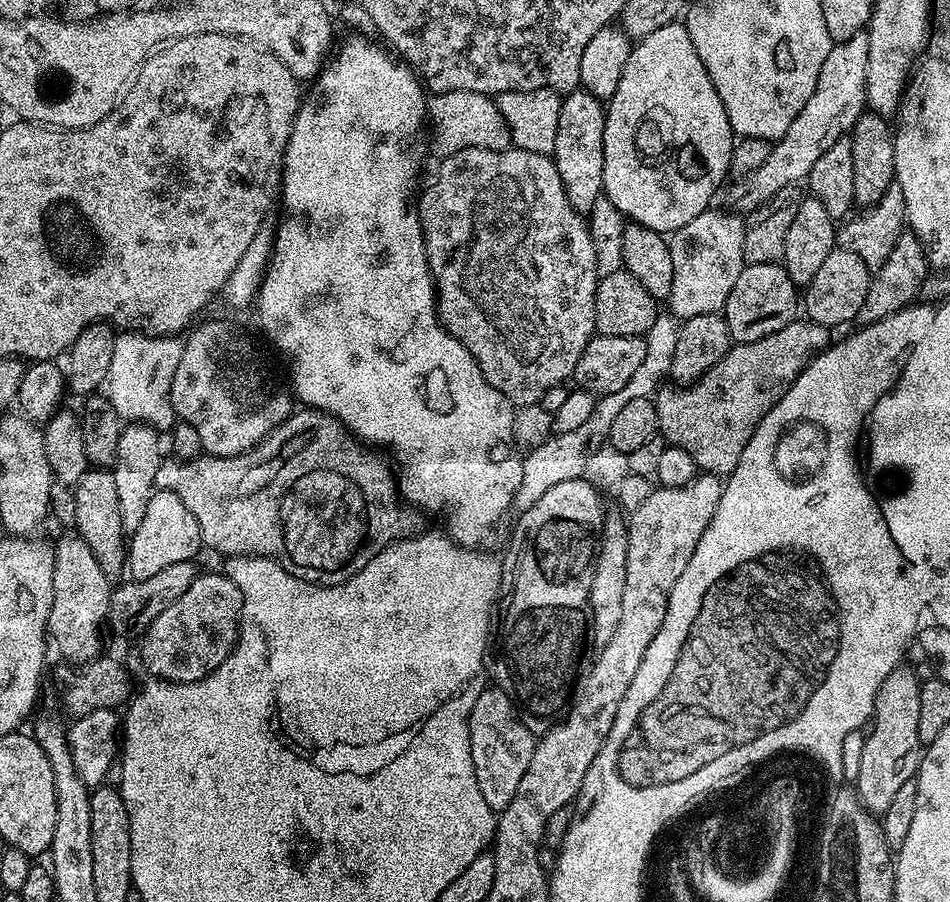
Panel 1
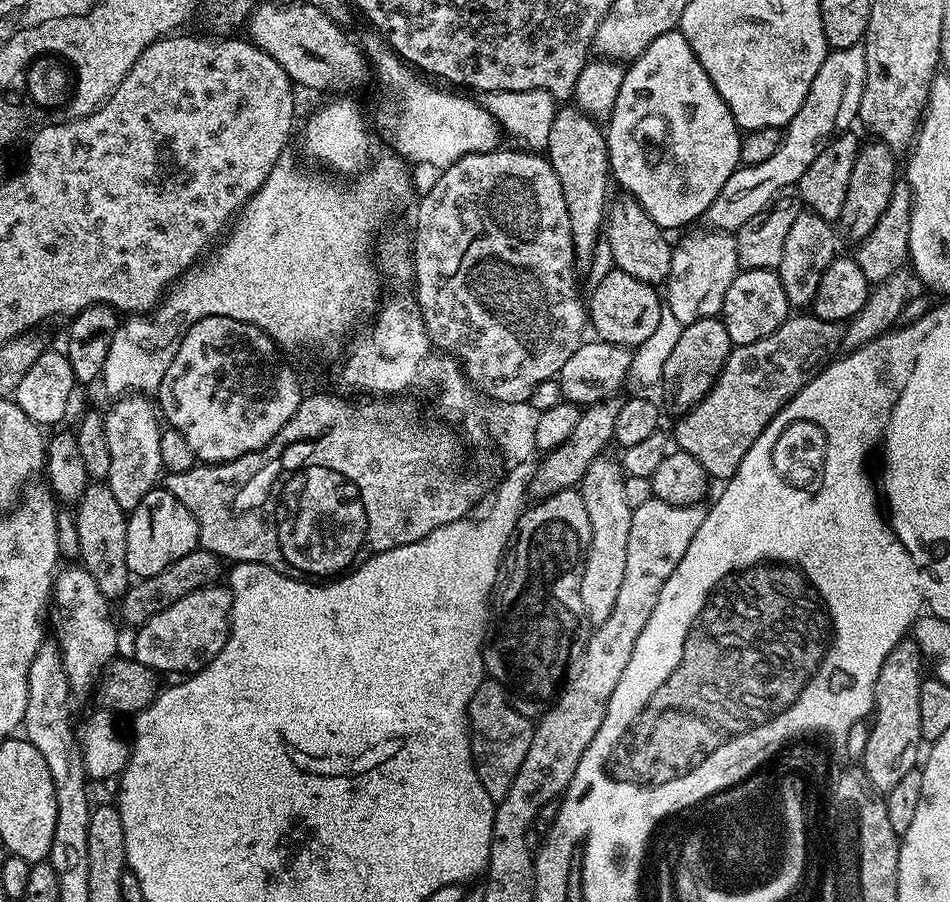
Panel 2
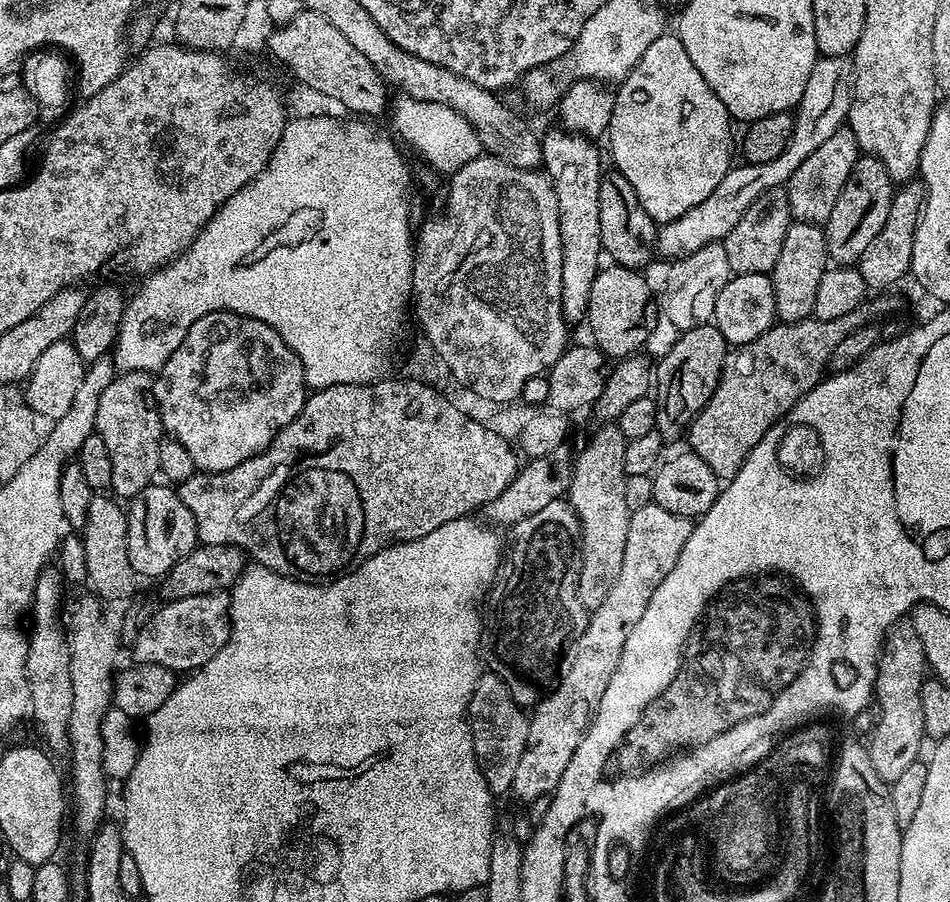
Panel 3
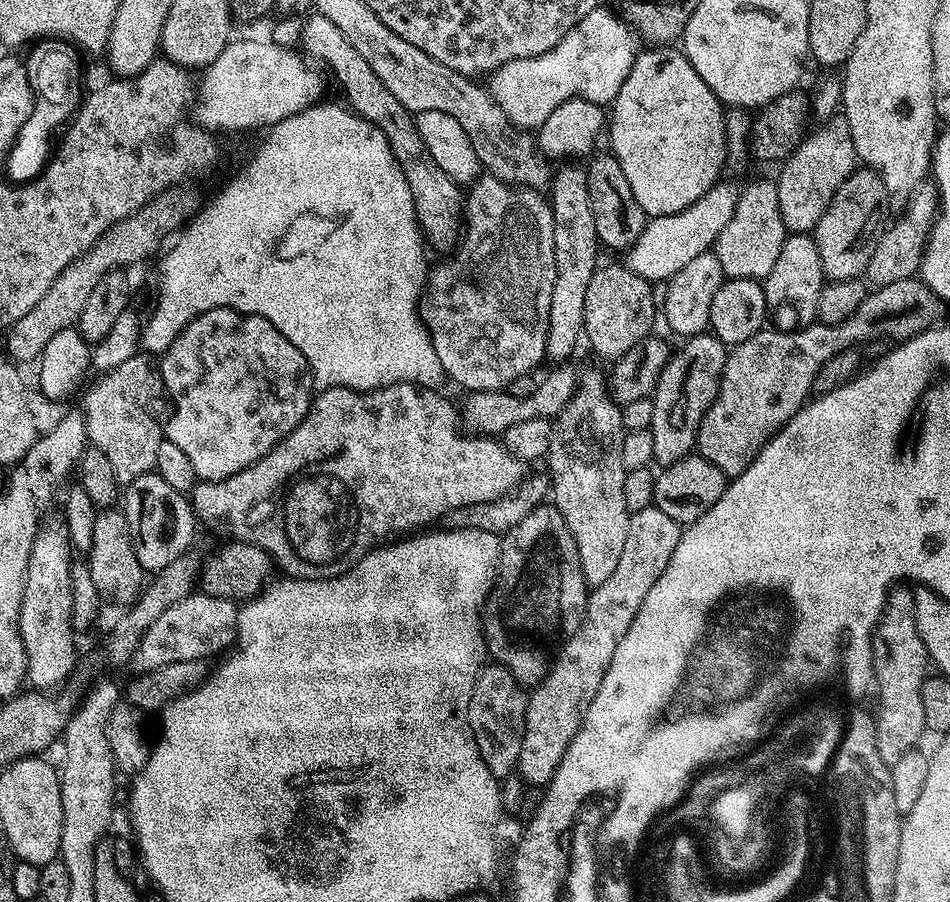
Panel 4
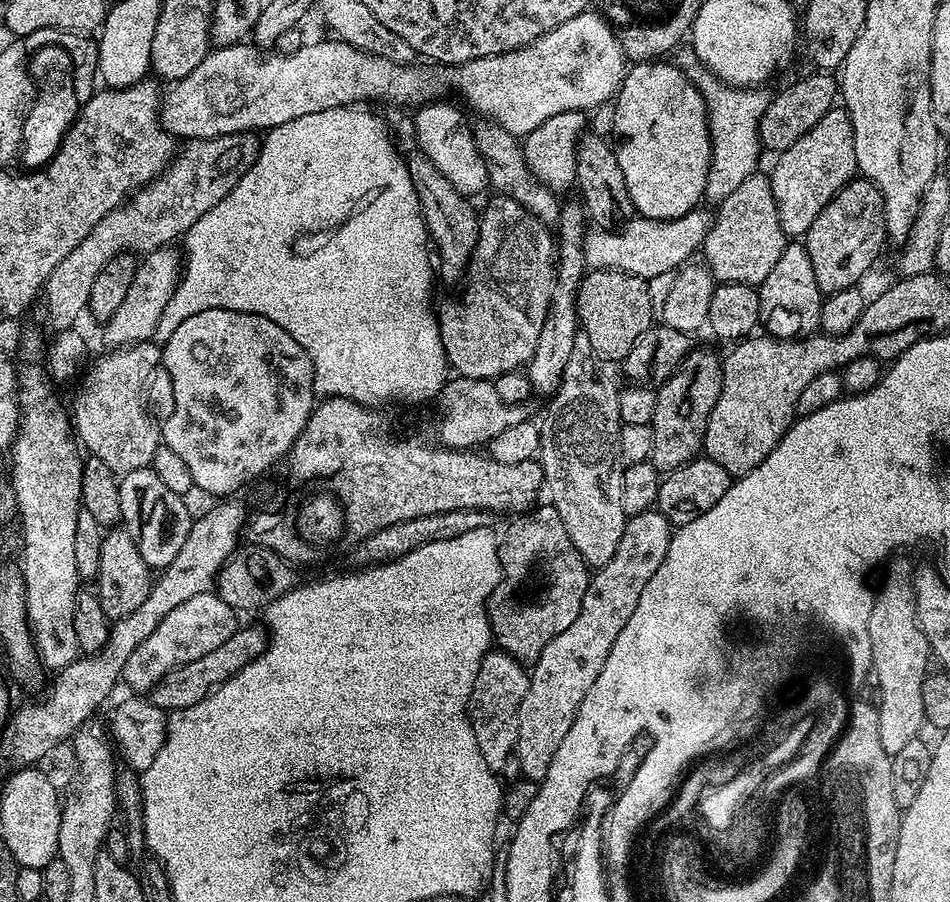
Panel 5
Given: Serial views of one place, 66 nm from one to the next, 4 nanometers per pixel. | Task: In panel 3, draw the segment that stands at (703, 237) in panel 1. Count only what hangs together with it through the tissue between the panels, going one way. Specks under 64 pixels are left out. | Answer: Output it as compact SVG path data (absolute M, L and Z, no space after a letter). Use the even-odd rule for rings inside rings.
M723 243L707 244L702 250L694 250L689 256L682 256L671 261L672 269L664 280L664 296L662 292L662 314L674 321L674 326L679 332L690 330L694 326L702 326L711 321L714 314L714 302L718 302L718 294L722 294L722 286L732 279L734 273L730 262L726 258L726 250Z

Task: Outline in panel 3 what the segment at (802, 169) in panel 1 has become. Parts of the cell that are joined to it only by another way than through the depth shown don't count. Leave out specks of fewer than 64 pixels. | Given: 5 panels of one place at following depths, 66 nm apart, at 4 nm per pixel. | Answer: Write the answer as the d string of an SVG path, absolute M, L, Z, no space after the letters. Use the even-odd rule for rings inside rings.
M820 56L814 70L810 70L806 90L802 90L802 98L794 109L792 137L786 150L782 150L774 162L740 162L733 166L726 178L718 182L718 187L706 194L706 199L698 202L698 206L686 210L682 218L672 220L659 229L655 251L667 258L679 258L689 256L694 250L702 250L702 246L707 244L724 241L730 230L738 226L738 218L750 210L750 206L763 192L787 185L794 170L798 170L798 166L802 166L802 162L806 162L806 158L810 158L810 154L814 154L814 150L818 150L818 146L822 146L830 134L847 125L855 89L856 70L848 56Z

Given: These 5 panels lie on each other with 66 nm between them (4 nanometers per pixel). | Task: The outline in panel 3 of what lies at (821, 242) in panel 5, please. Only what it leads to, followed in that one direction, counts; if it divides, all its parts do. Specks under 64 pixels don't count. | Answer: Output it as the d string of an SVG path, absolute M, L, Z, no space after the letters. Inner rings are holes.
M862 154L856 159L854 170L850 170L850 178L846 178L846 186L842 186L838 194L838 202L834 202L834 210L830 210L830 218L822 225L829 257L837 265L855 265L862 250L866 250L866 246L874 242L878 230L886 226L893 191L894 182L877 156Z

